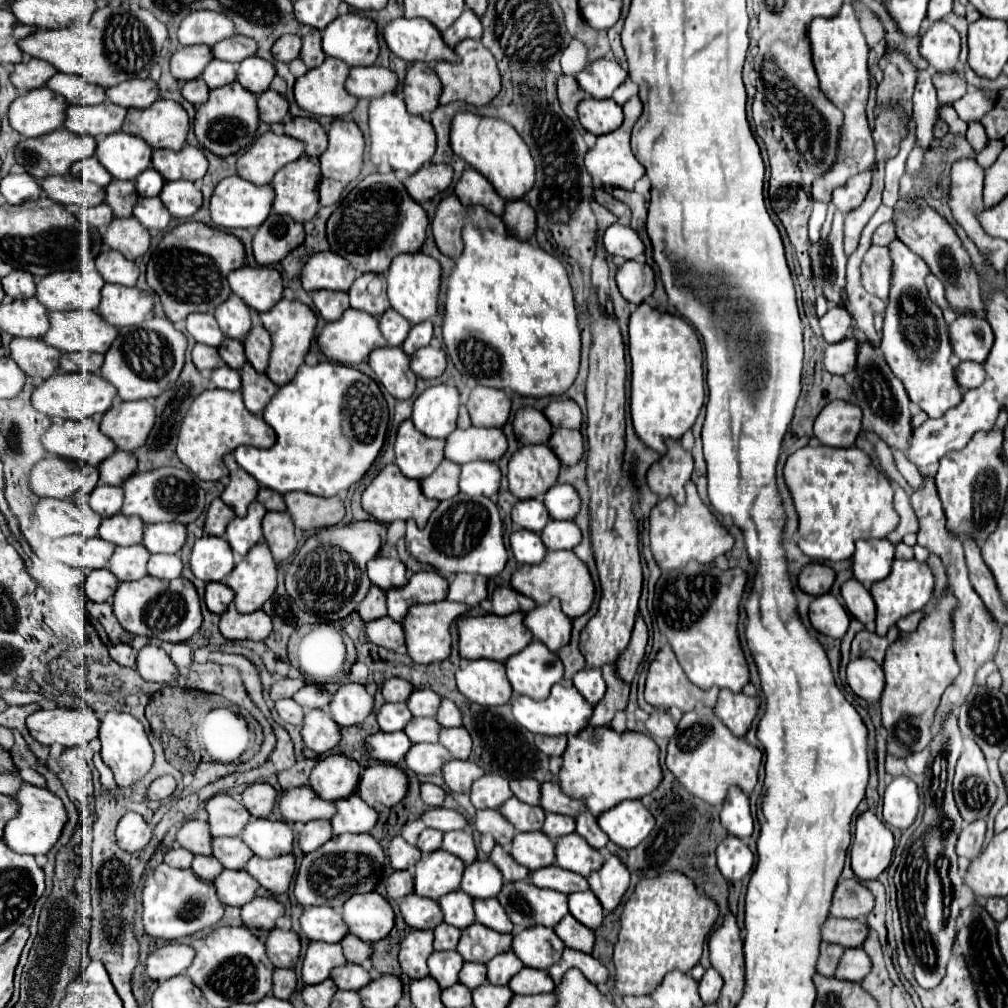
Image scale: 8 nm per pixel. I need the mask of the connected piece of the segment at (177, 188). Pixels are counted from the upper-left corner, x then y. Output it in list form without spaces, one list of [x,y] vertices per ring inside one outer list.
[[[166,182],[160,200],[174,218],[190,218],[202,206],[202,192],[194,182]]]

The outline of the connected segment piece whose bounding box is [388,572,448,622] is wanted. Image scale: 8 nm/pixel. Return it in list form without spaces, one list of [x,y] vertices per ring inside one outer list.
[[[416,572],[402,588],[388,590],[388,616],[402,622],[414,604],[440,602],[448,594],[448,580],[438,572]]]

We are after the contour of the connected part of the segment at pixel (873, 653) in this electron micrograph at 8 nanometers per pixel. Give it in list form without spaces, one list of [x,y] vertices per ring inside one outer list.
[[[892,626],[892,628],[888,630],[888,634],[882,636],[882,638],[876,636],[874,632],[862,630],[862,632],[858,632],[856,638],[854,638],[850,654],[852,654],[854,658],[866,656],[866,658],[872,658],[872,660],[876,660],[878,664],[882,664],[884,654],[886,654],[886,648],[898,638],[898,634],[900,634],[898,626]]]

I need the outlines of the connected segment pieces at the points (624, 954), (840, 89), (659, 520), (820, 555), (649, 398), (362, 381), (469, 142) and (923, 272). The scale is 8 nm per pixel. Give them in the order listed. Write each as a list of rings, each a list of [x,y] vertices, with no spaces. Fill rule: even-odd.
[[[664,872],[636,884],[620,918],[620,934],[614,946],[616,992],[624,996],[644,996],[672,970],[690,972],[702,956],[704,942],[718,920],[720,910],[682,872]]]
[[[846,2],[834,18],[814,18],[808,28],[808,38],[812,44],[814,68],[820,80],[820,90],[824,96],[842,110],[844,124],[838,138],[838,158],[828,172],[818,176],[812,184],[814,200],[828,202],[834,188],[844,186],[854,174],[870,170],[874,166],[874,142],[866,120],[866,100],[870,94],[870,70],[868,70],[868,44],[860,30],[860,22],[854,8]]]
[[[692,480],[688,482],[686,504],[678,506],[674,498],[664,498],[650,512],[650,548],[662,570],[682,568],[692,560],[710,564],[714,562],[716,556],[728,552],[732,546],[734,546],[734,538],[702,502],[696,484]]]
[[[804,446],[788,456],[784,482],[798,514],[798,548],[816,562],[848,560],[854,554],[856,540],[884,538],[900,522],[892,504],[894,490],[890,480],[878,472],[872,458],[856,446]]]
[[[648,302],[640,304],[632,312],[628,338],[632,360],[632,422],[636,434],[648,448],[666,454],[666,438],[680,438],[688,428],[692,428],[704,404],[702,346],[694,328],[686,320],[668,312],[658,312]]]
[[[334,362],[316,366],[304,364],[292,382],[282,386],[264,410],[264,420],[274,428],[278,440],[272,448],[260,450],[240,446],[234,450],[236,462],[252,474],[260,486],[278,490],[280,494],[302,490],[314,496],[336,496],[356,484],[380,454],[388,430],[388,404],[380,386],[360,370]]]
[[[458,112],[452,122],[450,144],[454,154],[460,156],[474,170],[478,170],[482,176],[486,176],[504,200],[520,200],[534,186],[536,164],[532,160],[532,154],[508,122],[482,118],[470,112]]]
[[[900,240],[890,244],[890,254],[894,262],[894,276],[884,314],[884,336],[880,350],[896,378],[904,384],[910,400],[930,418],[940,418],[948,408],[954,408],[962,400],[962,394],[950,364],[952,346],[946,322],[940,318],[938,306],[934,306],[926,296],[924,280],[930,274],[930,268]],[[914,294],[922,294],[922,298],[914,298]]]

